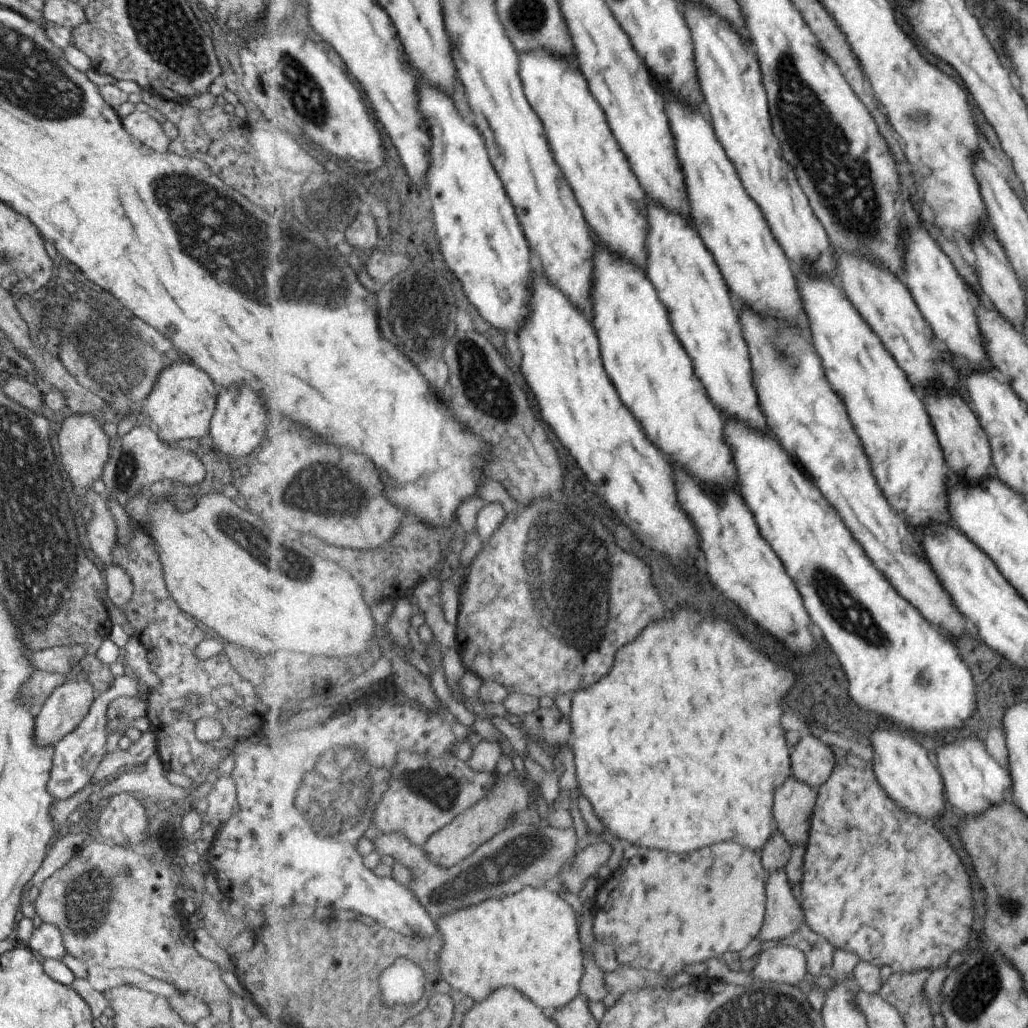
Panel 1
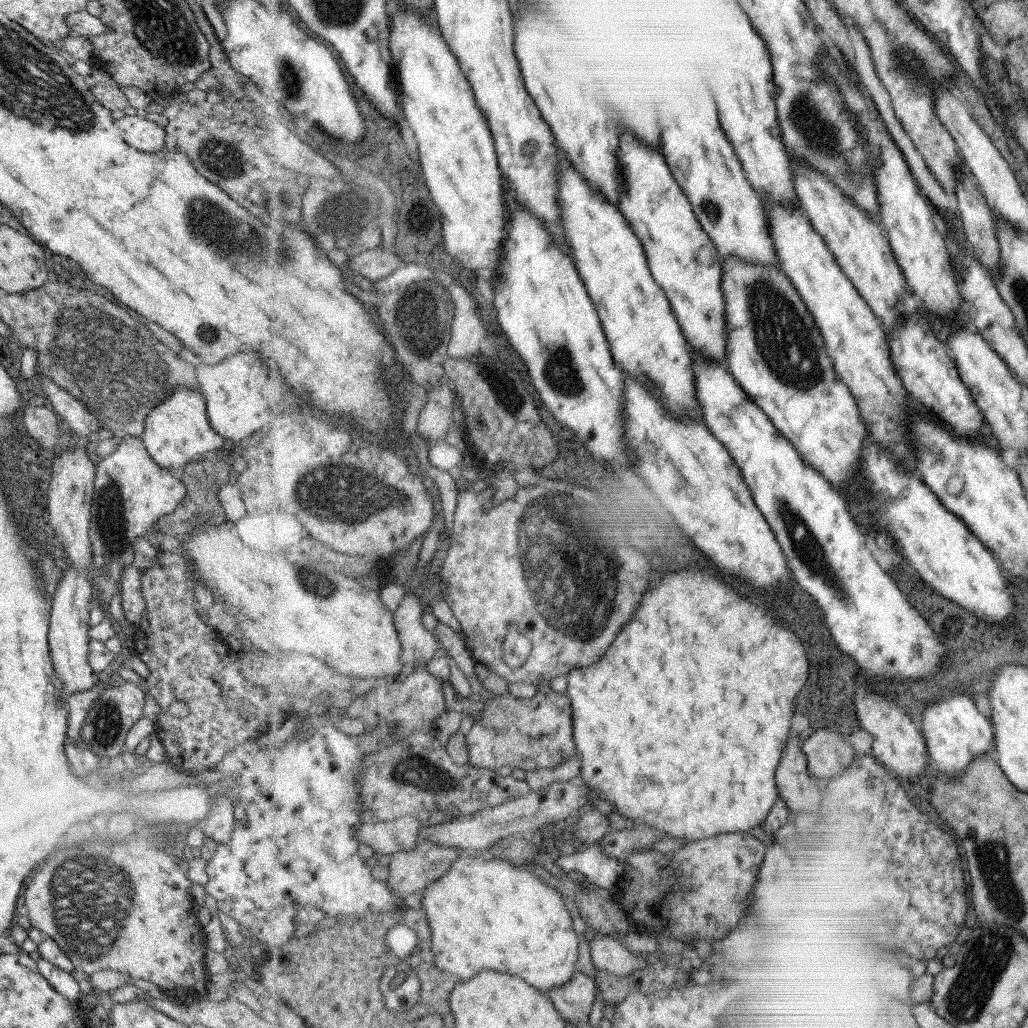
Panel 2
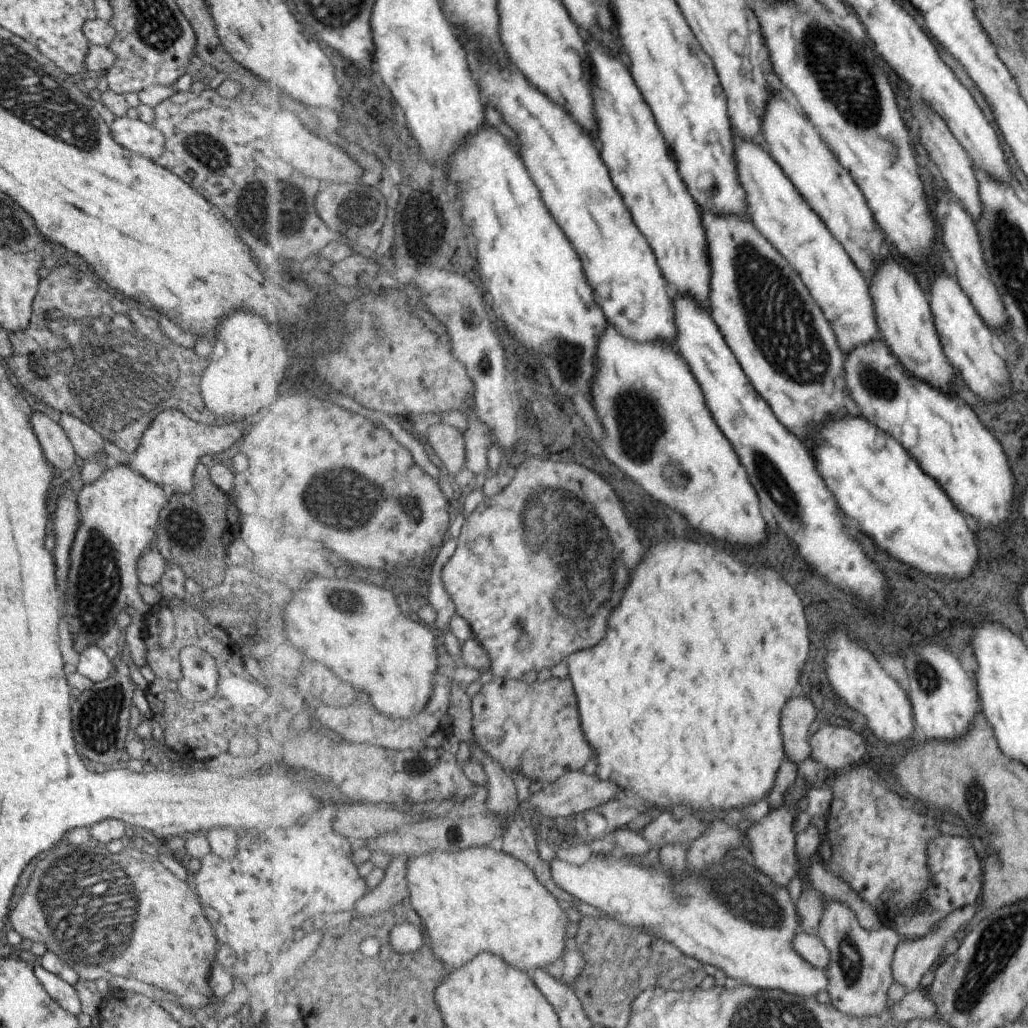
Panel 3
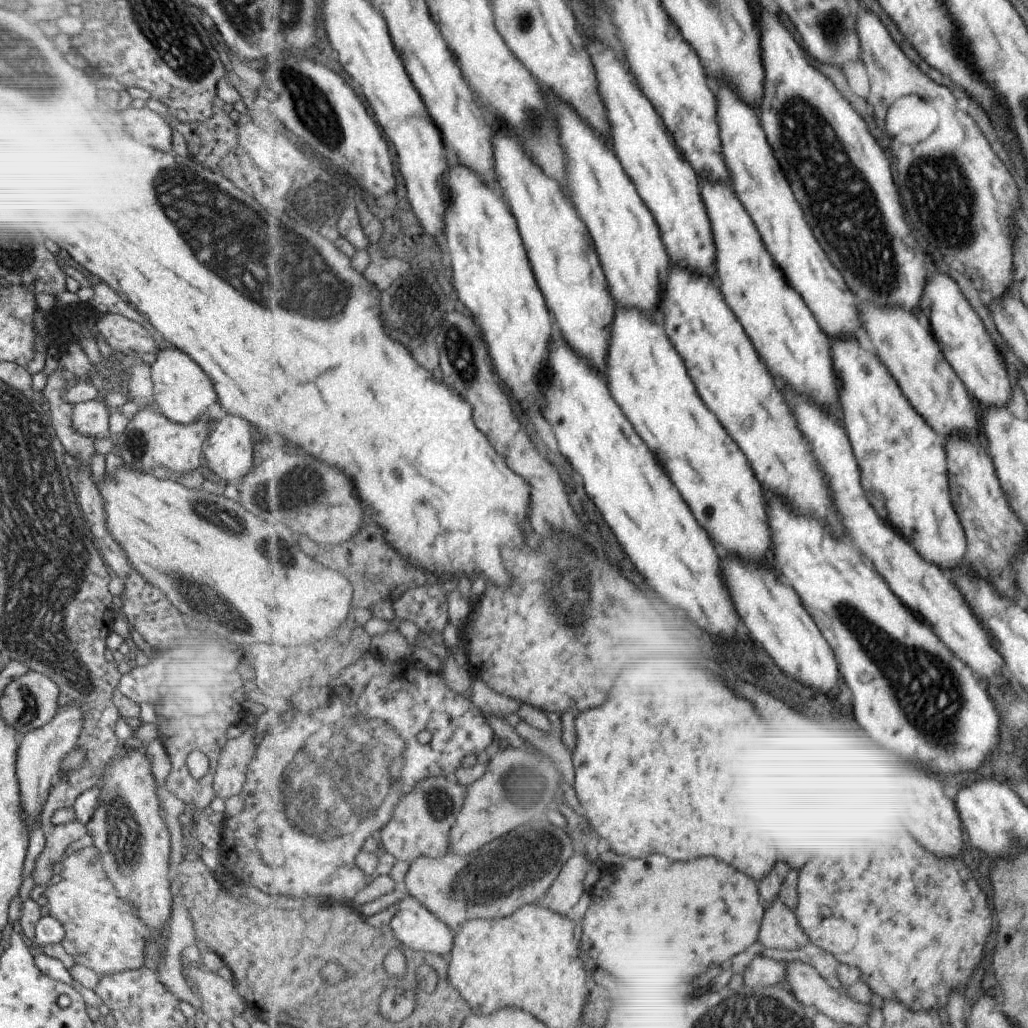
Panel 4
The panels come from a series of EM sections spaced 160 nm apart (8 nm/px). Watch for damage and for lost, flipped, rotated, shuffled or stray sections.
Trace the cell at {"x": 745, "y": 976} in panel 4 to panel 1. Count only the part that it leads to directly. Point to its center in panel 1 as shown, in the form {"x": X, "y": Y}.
{"x": 788, "y": 965}

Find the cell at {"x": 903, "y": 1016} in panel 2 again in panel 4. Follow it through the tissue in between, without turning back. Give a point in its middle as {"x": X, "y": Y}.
{"x": 813, "y": 990}

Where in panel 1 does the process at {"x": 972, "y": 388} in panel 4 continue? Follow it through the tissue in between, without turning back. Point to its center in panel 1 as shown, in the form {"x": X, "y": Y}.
{"x": 931, "y": 278}

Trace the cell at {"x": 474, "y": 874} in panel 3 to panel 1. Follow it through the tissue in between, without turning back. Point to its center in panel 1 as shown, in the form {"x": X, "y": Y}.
{"x": 530, "y": 942}

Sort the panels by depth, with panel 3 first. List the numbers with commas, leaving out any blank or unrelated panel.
3, 2, 1, 4

